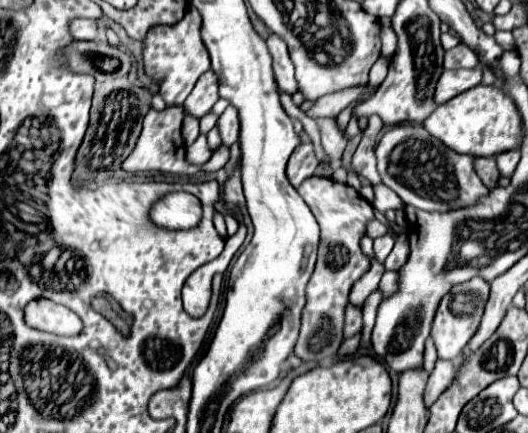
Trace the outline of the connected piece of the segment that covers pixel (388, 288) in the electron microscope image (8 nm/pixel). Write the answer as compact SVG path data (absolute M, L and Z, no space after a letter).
M385 272L381 282L379 282L379 292L383 294L383 298L389 298L397 290L399 290L399 274L397 272Z

